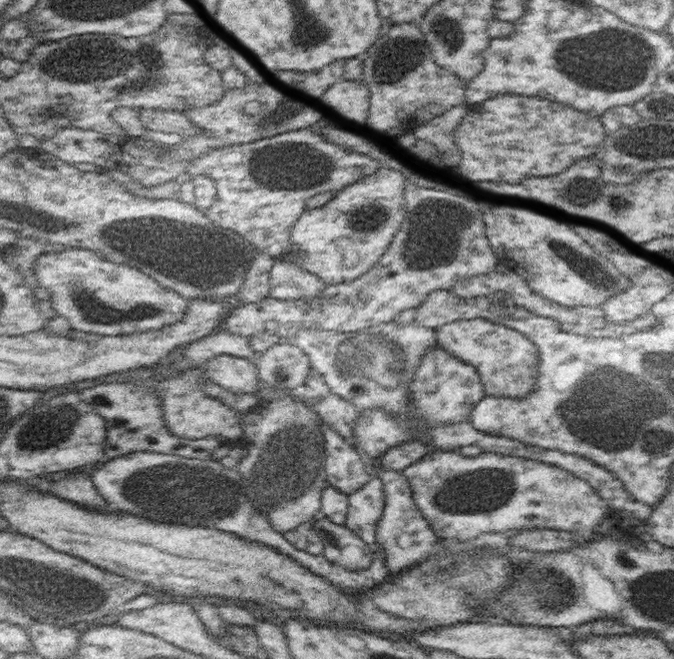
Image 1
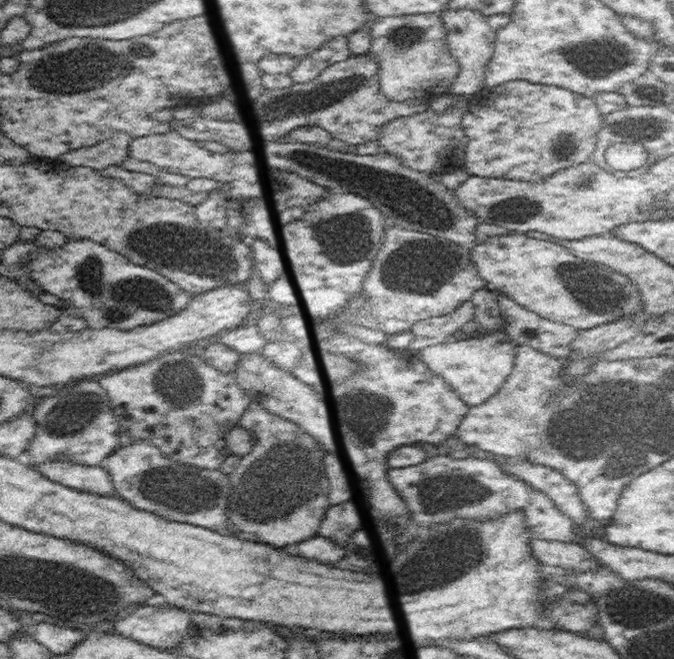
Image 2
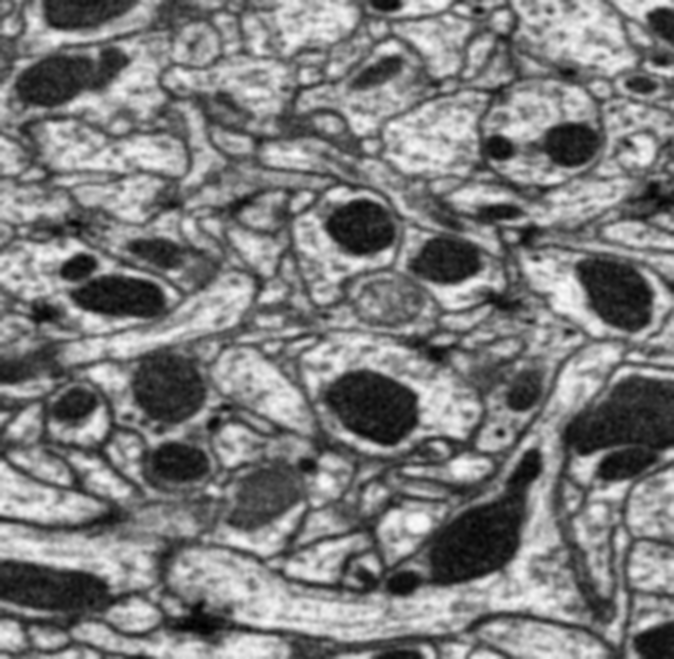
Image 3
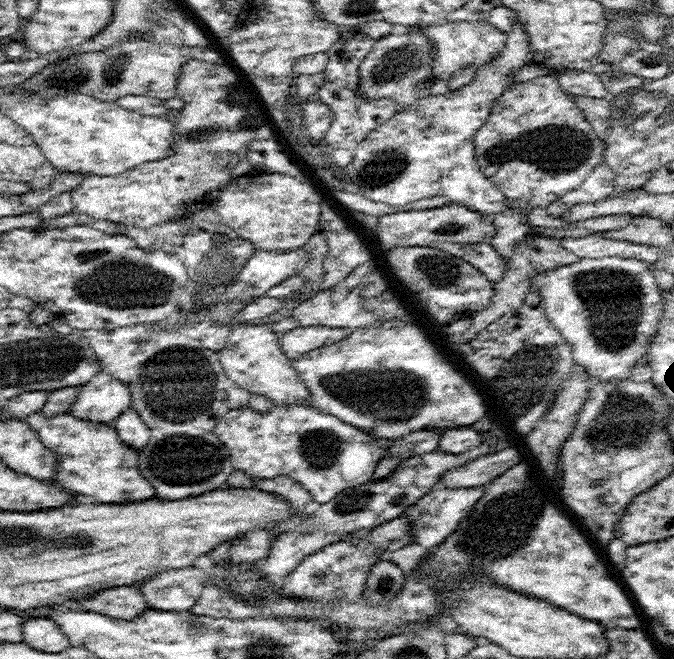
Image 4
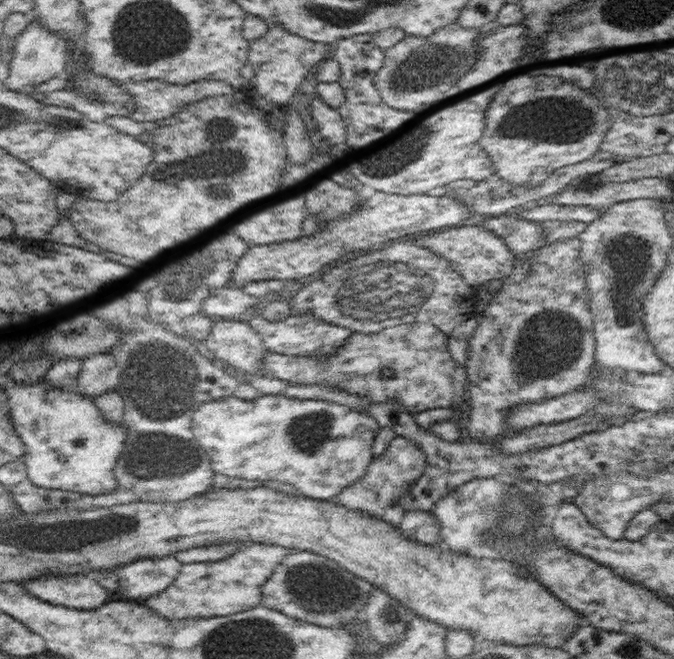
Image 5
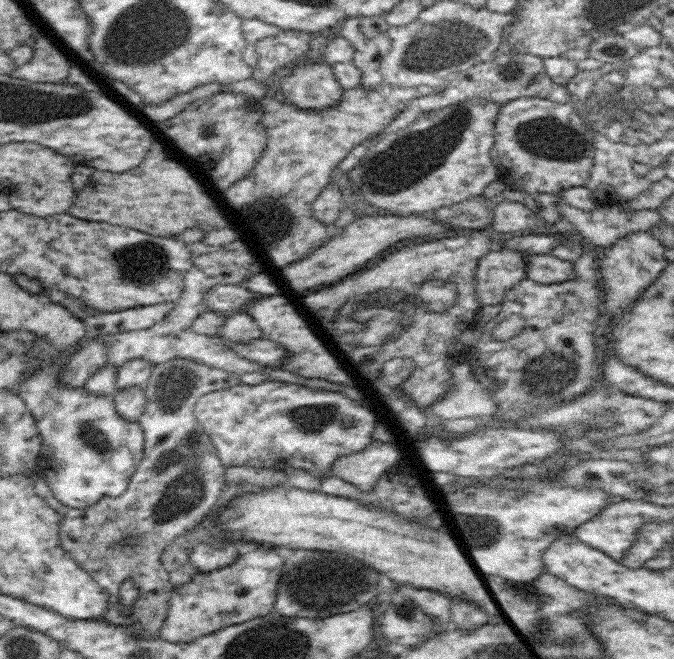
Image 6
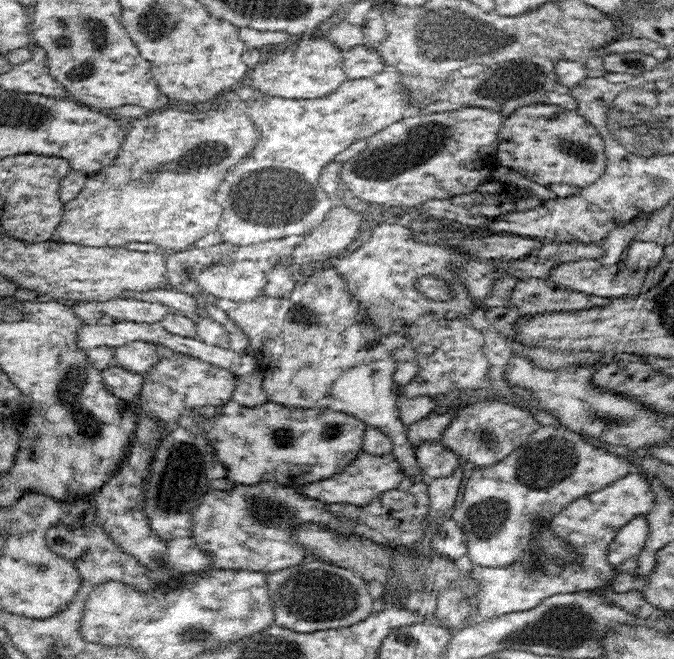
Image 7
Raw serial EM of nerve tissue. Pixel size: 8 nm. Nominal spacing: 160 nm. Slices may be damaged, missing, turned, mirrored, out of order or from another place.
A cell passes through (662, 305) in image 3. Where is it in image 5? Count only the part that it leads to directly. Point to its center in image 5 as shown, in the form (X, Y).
(628, 245)

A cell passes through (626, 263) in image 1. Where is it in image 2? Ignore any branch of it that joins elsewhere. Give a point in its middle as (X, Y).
(665, 289)

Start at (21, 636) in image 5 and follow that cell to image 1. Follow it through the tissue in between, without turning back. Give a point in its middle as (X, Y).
(54, 643)

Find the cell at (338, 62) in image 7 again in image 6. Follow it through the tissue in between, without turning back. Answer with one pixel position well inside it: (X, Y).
(315, 85)

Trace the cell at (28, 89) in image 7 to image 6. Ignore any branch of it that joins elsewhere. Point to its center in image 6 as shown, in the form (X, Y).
(50, 62)

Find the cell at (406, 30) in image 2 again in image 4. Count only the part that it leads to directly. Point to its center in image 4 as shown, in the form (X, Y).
(457, 44)

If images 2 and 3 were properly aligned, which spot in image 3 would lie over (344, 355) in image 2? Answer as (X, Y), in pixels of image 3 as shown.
(359, 350)

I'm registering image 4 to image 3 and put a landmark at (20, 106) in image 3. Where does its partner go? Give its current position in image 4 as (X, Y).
(34, 96)

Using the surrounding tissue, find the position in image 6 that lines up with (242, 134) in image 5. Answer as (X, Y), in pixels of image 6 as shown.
(231, 124)

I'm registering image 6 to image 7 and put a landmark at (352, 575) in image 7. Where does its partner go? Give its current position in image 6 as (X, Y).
(354, 559)

